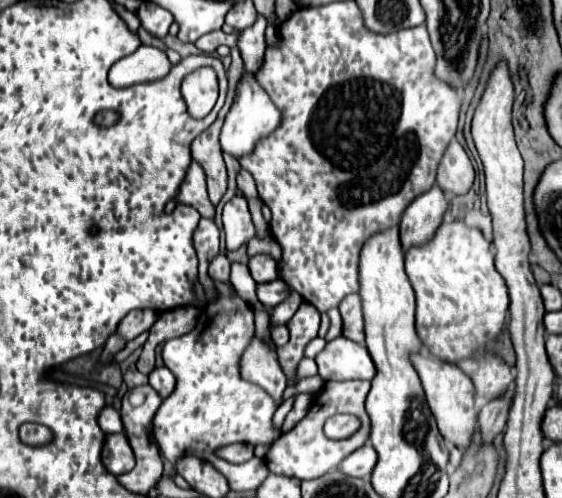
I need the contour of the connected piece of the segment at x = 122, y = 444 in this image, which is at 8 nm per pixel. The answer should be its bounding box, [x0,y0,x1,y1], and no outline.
[102,432,134,476]

